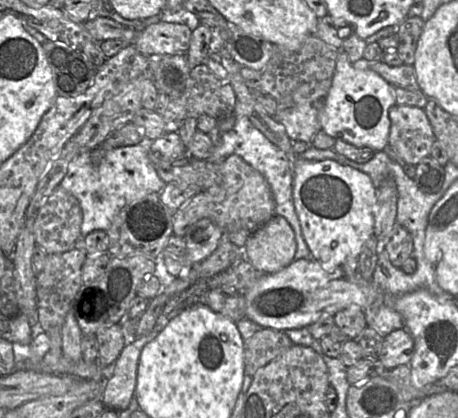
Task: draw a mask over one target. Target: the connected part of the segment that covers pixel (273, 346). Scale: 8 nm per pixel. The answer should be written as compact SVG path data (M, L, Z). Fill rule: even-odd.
M261 328L243 341L244 372L251 376L293 345L284 331L271 328Z

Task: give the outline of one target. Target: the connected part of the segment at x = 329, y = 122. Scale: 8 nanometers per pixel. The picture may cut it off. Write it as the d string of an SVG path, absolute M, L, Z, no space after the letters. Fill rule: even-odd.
M339 50L332 83L320 112L322 131L355 147L368 147L374 152L386 152L389 147L389 110L395 105L394 86L374 71L351 64L347 54Z

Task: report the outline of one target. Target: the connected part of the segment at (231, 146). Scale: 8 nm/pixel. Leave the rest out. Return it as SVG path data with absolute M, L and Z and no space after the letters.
M236 100L233 115L235 117L233 128L230 131L223 132L221 144L218 147L213 145L213 152L206 161L210 163L222 163L228 156L235 154L258 171L270 186L275 202L275 216L283 217L293 230L296 242L294 260L309 259L311 257L310 250L304 241L299 220L294 209L292 198L292 171L285 153L254 127L241 102L238 100Z

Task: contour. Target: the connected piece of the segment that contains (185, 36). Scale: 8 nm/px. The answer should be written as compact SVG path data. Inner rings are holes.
M163 22L136 31L132 42L146 56L184 54L189 48L192 30L183 22Z

